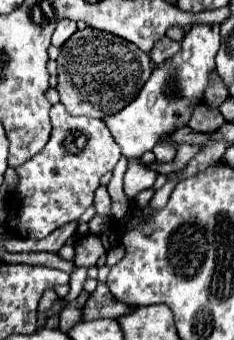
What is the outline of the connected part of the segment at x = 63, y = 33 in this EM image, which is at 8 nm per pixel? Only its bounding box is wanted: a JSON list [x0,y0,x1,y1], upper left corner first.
[52,20,76,48]

